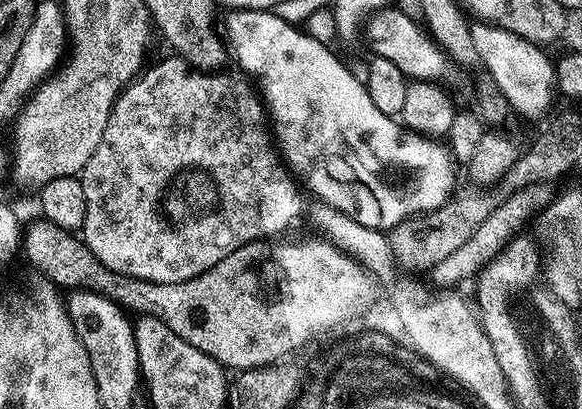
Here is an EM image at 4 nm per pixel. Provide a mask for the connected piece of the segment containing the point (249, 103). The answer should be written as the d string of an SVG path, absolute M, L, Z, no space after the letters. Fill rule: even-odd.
M168 56L163 58L158 65L151 66L152 64L150 64L140 76L130 81L122 89L121 96L117 98L110 118L107 119L103 139L100 140L99 147L95 148L95 153L88 159L79 176L83 187L83 199L87 199L87 215L85 222L81 224L79 233L85 246L95 255L95 259L99 259L99 263L103 263L111 271L124 277L163 285L195 279L211 267L215 267L215 263L227 259L227 255L231 255L239 247L252 241L276 238L281 235L276 235L276 233L283 232L301 213L301 193L297 190L298 182L294 180L290 170L283 164L282 158L271 140L271 129L267 124L267 110L262 98L255 92L254 86L248 80L242 79L240 76L232 77L231 74L225 73L226 71L201 72L190 66L181 57Z

